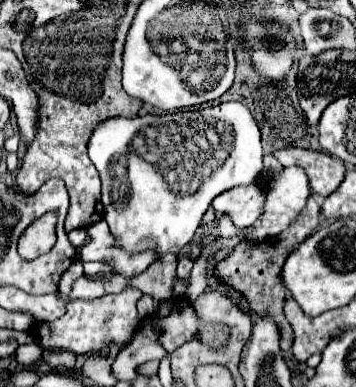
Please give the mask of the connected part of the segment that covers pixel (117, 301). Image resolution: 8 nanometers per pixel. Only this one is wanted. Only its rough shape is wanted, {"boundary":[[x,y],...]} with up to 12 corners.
{"boundary":[[126,289],[68,301],[66,315],[42,323],[42,349],[76,355],[122,345],[140,321],[142,293]]}

